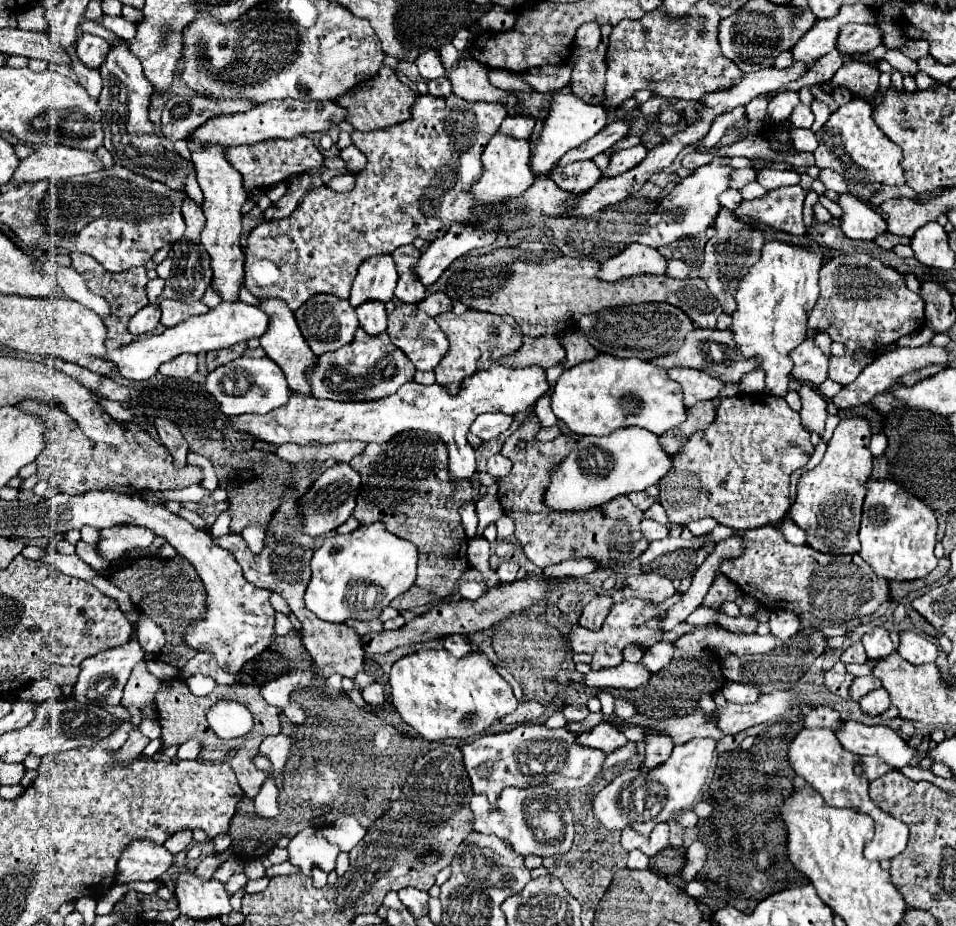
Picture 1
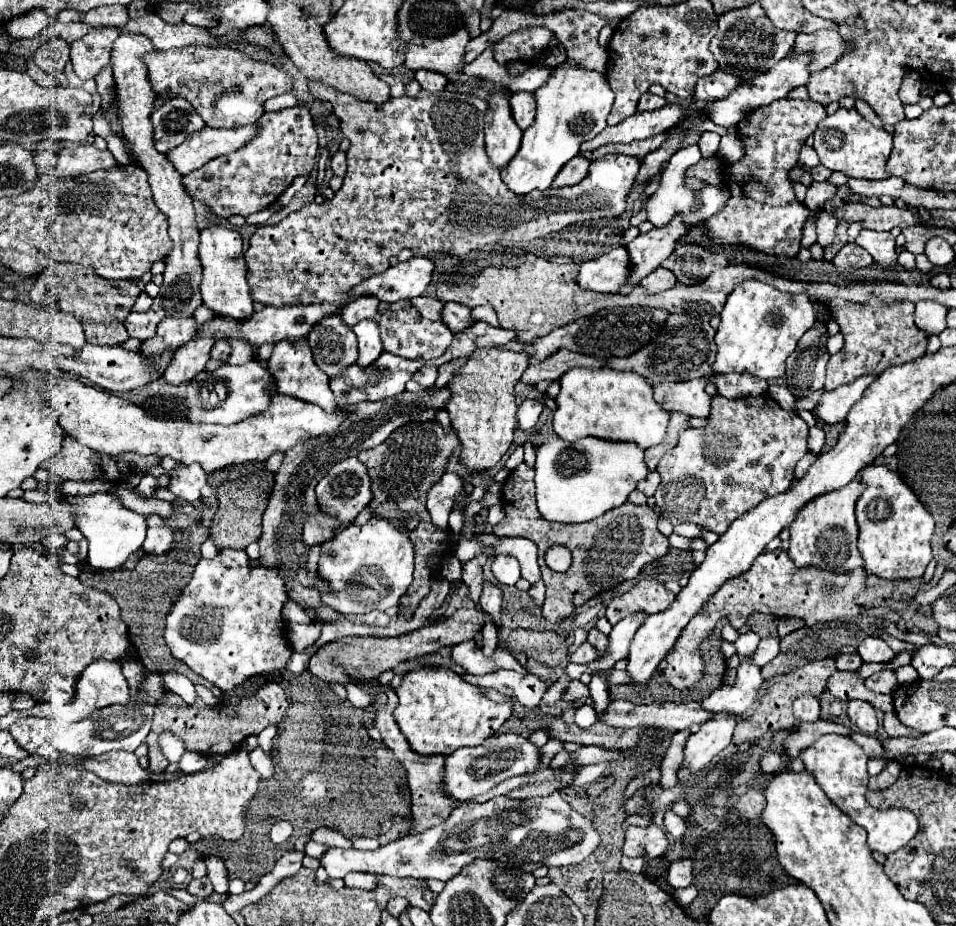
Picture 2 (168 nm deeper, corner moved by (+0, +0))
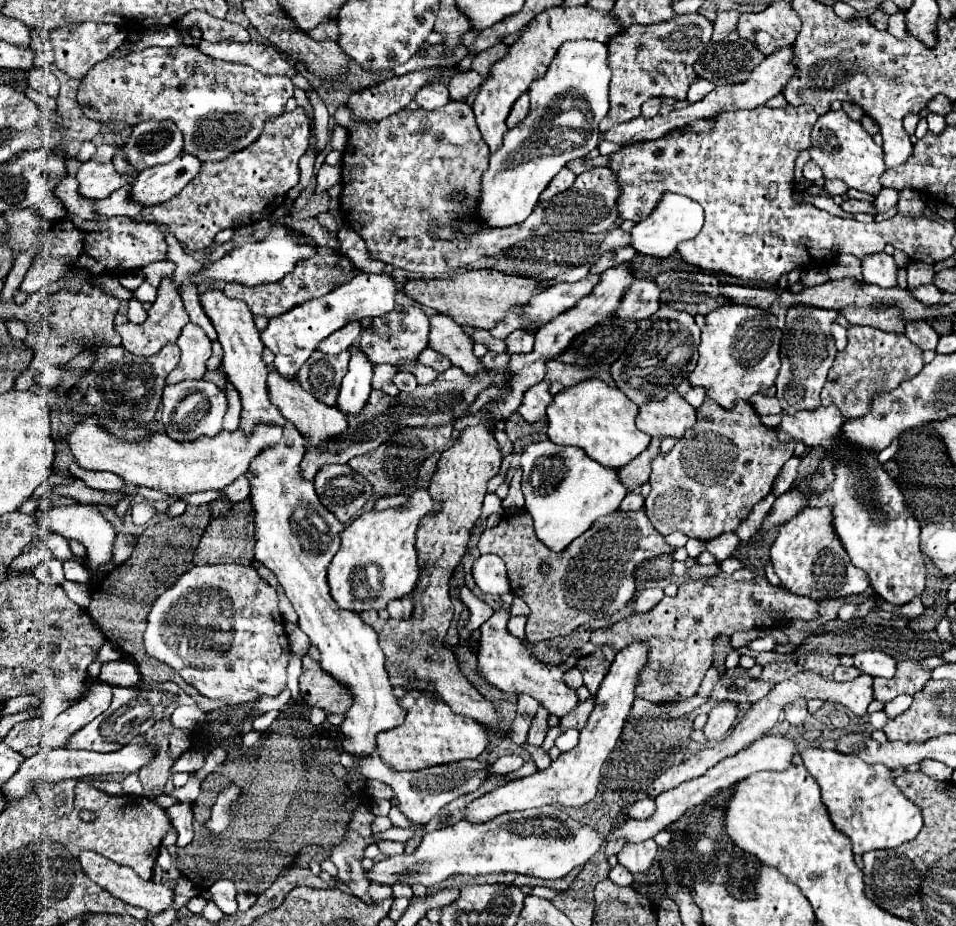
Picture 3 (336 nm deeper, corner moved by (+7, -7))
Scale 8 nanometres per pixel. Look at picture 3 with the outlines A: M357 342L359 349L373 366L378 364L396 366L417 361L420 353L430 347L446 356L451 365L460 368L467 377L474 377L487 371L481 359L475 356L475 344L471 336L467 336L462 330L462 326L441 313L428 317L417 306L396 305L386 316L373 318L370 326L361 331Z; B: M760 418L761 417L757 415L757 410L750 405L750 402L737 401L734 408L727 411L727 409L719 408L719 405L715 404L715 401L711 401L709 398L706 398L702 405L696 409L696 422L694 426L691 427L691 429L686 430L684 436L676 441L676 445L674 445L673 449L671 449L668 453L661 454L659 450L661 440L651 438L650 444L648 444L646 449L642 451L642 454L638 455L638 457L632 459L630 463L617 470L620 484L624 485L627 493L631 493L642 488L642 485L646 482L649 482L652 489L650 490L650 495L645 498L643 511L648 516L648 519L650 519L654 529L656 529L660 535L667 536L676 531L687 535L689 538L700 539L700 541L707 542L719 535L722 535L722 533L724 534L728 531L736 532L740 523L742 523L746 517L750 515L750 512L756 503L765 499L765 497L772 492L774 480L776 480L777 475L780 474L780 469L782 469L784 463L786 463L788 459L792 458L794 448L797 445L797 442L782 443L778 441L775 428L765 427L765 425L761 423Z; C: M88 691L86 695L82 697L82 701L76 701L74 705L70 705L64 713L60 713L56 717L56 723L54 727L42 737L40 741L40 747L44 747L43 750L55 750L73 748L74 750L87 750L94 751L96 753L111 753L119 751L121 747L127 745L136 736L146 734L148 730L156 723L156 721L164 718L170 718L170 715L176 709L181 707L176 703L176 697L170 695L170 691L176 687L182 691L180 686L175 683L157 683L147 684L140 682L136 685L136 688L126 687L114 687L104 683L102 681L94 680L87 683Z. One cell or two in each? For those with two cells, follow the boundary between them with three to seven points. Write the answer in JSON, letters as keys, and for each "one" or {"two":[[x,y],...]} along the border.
{"A":{"two":[[429,317],[428,332],[429,346]]},"B":{"two":[[660,454],[650,463],[649,481]]},"C":{"two":[[113,688],[110,704],[103,712],[80,728],[68,740],[66,743],[67,747]]}}

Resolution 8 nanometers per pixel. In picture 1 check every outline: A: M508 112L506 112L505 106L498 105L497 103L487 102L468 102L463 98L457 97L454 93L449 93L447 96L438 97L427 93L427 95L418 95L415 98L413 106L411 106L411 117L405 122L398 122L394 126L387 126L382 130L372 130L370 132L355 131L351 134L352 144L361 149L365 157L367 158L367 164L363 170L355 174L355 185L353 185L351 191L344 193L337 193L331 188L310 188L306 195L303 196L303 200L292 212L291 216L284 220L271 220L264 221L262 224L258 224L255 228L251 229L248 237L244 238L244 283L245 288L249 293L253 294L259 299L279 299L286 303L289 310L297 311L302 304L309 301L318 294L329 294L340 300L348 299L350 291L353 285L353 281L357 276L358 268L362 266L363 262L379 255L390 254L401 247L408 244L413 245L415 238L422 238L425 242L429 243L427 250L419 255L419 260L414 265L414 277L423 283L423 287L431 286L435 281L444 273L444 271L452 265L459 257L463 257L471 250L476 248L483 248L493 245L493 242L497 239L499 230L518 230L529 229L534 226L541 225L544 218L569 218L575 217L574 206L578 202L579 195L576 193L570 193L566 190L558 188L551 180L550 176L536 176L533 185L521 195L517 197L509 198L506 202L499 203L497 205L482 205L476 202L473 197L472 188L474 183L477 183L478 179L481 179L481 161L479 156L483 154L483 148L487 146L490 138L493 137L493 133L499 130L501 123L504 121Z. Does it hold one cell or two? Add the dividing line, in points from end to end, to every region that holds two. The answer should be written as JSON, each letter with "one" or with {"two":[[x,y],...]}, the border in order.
{"A":{"two":[[496,232],[482,229],[469,222],[455,222],[443,235],[429,243]]}}

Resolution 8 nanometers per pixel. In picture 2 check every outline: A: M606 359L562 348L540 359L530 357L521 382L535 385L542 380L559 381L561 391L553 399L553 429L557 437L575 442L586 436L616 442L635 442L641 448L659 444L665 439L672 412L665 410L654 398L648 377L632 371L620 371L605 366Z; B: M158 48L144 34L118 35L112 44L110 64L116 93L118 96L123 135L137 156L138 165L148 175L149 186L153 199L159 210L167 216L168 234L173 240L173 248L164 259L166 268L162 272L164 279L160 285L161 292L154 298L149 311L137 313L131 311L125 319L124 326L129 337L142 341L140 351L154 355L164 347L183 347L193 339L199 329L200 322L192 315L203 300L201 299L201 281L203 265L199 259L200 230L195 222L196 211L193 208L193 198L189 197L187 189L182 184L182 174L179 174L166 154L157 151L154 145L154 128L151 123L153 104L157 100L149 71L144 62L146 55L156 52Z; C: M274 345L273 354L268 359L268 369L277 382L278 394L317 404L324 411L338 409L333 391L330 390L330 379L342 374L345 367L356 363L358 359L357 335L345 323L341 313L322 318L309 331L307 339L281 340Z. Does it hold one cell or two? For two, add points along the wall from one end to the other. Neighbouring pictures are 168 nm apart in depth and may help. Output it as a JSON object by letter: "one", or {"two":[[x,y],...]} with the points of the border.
{"A":{"two":[[604,366],[598,368],[571,367],[559,380]]},"B":{"two":[[192,315],[168,315],[163,317],[156,325],[153,336],[142,341]]},"C":{"two":[[306,339],[312,358],[330,378]]}}

